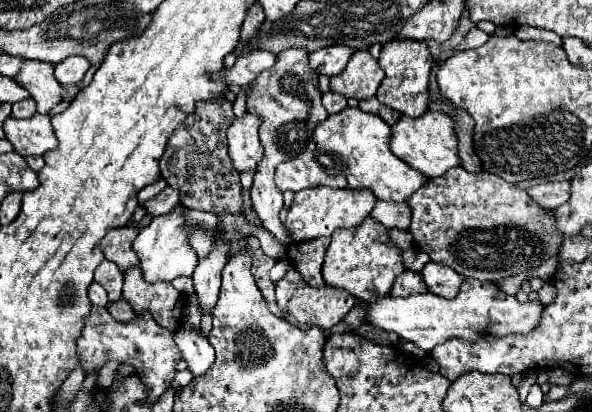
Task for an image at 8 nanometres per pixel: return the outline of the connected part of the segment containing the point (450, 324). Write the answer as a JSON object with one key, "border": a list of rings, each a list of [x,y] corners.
{"border":[[[466,280],[460,288],[460,294],[452,300],[446,300],[436,294],[414,294],[408,298],[384,296],[374,304],[368,304],[366,322],[388,332],[396,332],[400,338],[406,338],[430,352],[434,346],[450,340],[462,338],[466,342],[478,342],[482,336],[508,336],[508,334],[530,334],[540,326],[544,312],[542,302],[518,302],[514,296],[498,294],[498,286],[492,282]]]}

